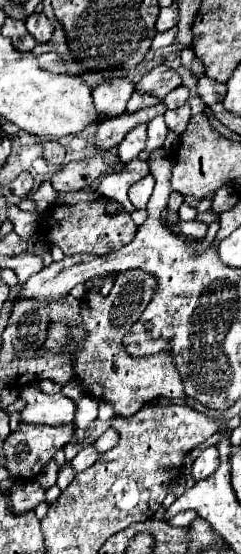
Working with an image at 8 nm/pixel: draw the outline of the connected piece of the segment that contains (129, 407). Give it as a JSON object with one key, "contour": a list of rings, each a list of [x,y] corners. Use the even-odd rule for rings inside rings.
{"contour":[[[131,269],[127,273],[119,273],[117,281],[107,297],[91,291],[81,301],[81,317],[87,329],[87,337],[79,343],[79,351],[75,355],[75,381],[79,381],[87,395],[95,399],[105,399],[113,403],[113,409],[119,417],[131,417],[137,409],[157,397],[181,399],[183,383],[179,371],[171,361],[171,353],[159,353],[155,357],[133,359],[123,353],[123,335],[137,321],[137,317],[151,301],[151,293],[155,293],[155,277],[143,273],[141,269]]]}

